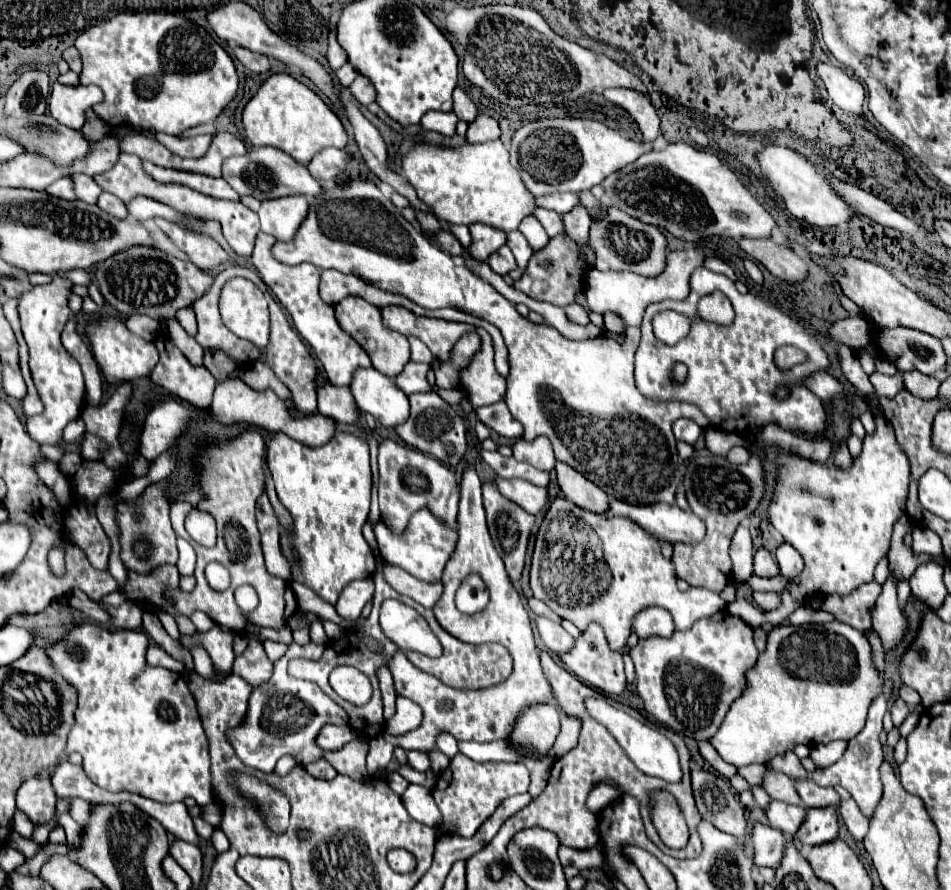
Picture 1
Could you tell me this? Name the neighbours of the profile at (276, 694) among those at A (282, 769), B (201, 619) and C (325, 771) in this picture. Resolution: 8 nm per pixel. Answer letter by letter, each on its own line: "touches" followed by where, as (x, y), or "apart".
A: touches (281, 757)
B: apart
C: touches (313, 761)

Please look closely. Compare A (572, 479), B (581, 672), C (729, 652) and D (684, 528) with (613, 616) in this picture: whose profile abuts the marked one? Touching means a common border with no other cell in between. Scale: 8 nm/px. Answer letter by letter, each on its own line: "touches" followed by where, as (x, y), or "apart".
A: touches (580, 506)
B: touches (604, 635)
C: touches (690, 628)
D: touches (635, 522)

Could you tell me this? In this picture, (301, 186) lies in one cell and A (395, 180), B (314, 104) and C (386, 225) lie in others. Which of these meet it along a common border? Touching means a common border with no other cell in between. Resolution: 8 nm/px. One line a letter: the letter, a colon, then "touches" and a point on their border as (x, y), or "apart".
A: apart
B: touches (289, 155)
C: touches (317, 194)

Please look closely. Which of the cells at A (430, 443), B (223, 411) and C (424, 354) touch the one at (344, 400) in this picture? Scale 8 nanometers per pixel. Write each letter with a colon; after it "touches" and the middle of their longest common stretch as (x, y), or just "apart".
A: apart
B: touches (327, 416)
C: apart

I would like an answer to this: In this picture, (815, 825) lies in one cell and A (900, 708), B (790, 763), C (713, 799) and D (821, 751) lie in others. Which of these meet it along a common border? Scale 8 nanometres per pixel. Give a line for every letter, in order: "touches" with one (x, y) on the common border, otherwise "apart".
A: apart
B: apart
C: apart
D: apart

